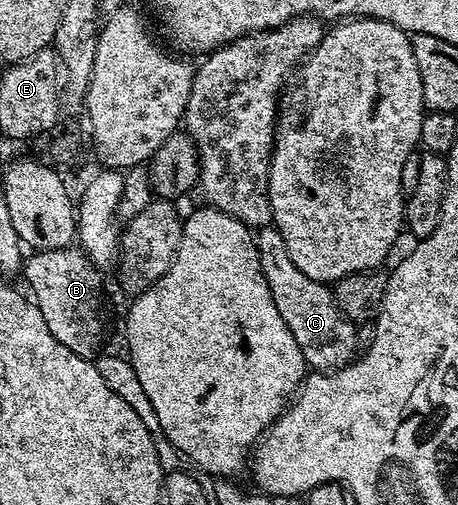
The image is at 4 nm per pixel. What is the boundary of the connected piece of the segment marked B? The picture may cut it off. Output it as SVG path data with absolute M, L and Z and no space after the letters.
M77 245L62 249L33 251L22 264L22 278L30 286L30 294L42 318L60 344L91 361L101 353L104 342L102 302L102 274L99 266Z

